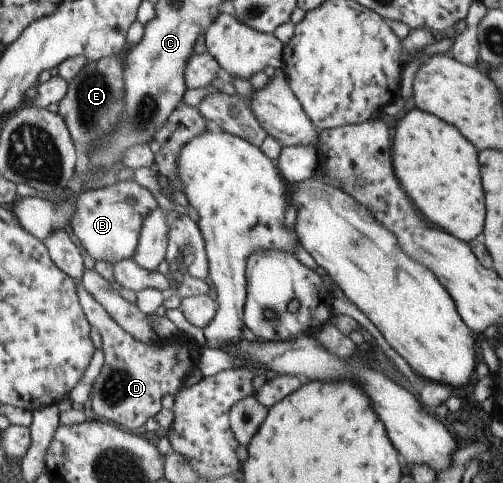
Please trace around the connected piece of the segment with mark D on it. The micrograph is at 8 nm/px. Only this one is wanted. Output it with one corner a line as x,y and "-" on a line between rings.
74,280
74,285
76,285
76,295
78,295
78,301
86,321
96,326
101,337
103,365
93,381
93,394
90,396
91,404
88,406
88,410
92,411
100,419
106,419
106,421
111,421
113,424
122,425
128,431
136,431
136,429
142,427
148,417
154,417
160,411
160,401
164,395
176,393
176,389
179,388
180,376
184,376
185,379
186,375
194,369
193,352
189,348
182,347
178,355
175,355
174,351
171,352
166,346
161,344
162,341
152,341
150,345
136,341
132,335
126,333
108,317
106,311
86,293
79,281

